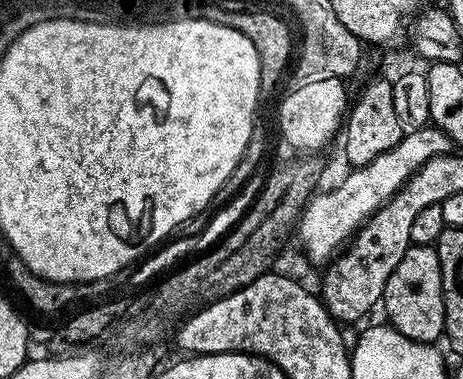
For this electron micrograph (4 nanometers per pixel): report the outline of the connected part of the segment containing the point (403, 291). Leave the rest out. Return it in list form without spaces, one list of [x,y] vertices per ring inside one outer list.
[[[417,244],[406,250],[402,262],[394,266],[390,282],[386,282],[382,309],[388,317],[387,323],[406,338],[423,344],[436,344],[444,331],[444,291],[442,270],[435,247]]]

